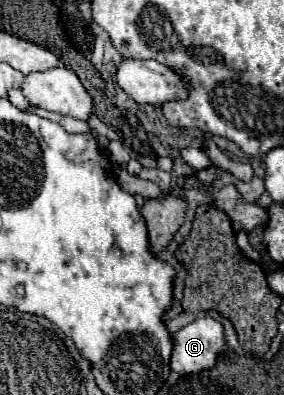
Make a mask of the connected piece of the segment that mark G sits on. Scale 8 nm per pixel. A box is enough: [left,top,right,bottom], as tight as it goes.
[170,317,224,375]

